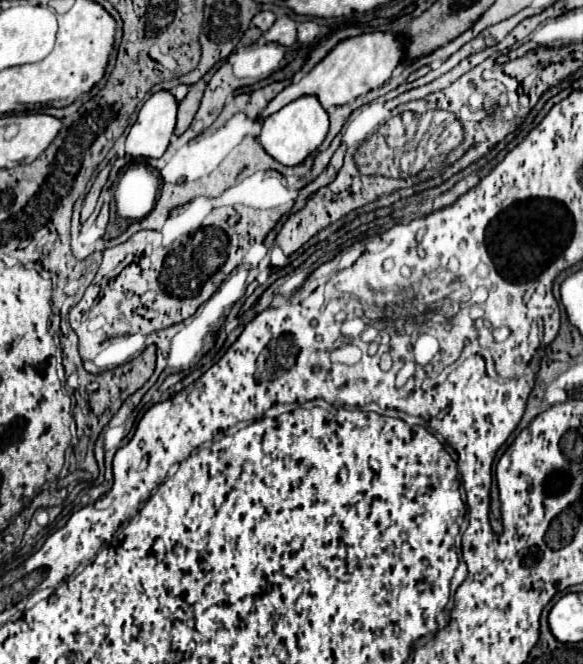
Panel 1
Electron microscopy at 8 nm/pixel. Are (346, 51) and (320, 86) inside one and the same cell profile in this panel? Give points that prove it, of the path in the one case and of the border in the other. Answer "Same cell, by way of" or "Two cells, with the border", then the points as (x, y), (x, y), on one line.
Same cell, by way of (335, 69)

